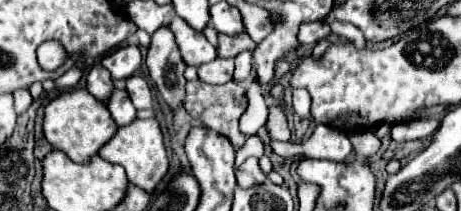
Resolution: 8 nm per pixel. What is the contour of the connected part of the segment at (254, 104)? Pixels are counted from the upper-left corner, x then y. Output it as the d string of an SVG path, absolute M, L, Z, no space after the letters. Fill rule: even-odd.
M255 71L251 73L251 79L249 79L247 99L249 99L249 109L241 117L239 127L245 135L255 135L267 123L267 117L269 117L269 109L265 103L265 97L263 97L263 87L255 81Z

